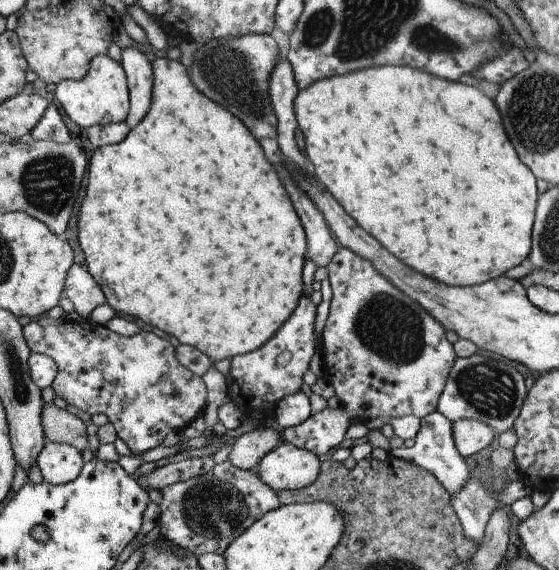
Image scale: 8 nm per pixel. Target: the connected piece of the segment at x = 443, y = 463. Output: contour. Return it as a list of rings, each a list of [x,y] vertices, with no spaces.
[[[435,411],[427,414],[420,419],[420,428],[414,437],[413,446],[410,448],[400,447],[394,450],[388,450],[392,456],[401,458],[416,466],[432,473],[437,481],[442,483],[446,489],[447,495],[451,497],[456,494],[466,482],[468,469],[457,449],[455,449],[452,440],[452,421],[449,421],[444,415]]]

